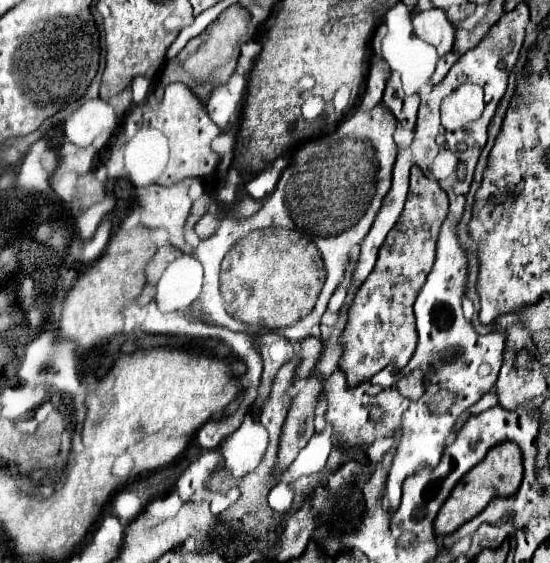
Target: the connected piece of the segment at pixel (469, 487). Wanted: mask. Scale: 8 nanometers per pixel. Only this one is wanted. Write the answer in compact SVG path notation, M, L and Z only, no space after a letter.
M506 441L506 443L500 443L500 445L492 447L488 451L488 455L484 457L484 461L478 463L470 473L466 473L458 481L458 485L452 489L450 497L442 505L442 509L440 509L440 513L434 521L436 537L452 535L460 525L464 525L466 521L470 521L478 513L482 513L492 499L516 495L516 491L520 487L520 481L522 481L522 453L520 453L518 445Z

